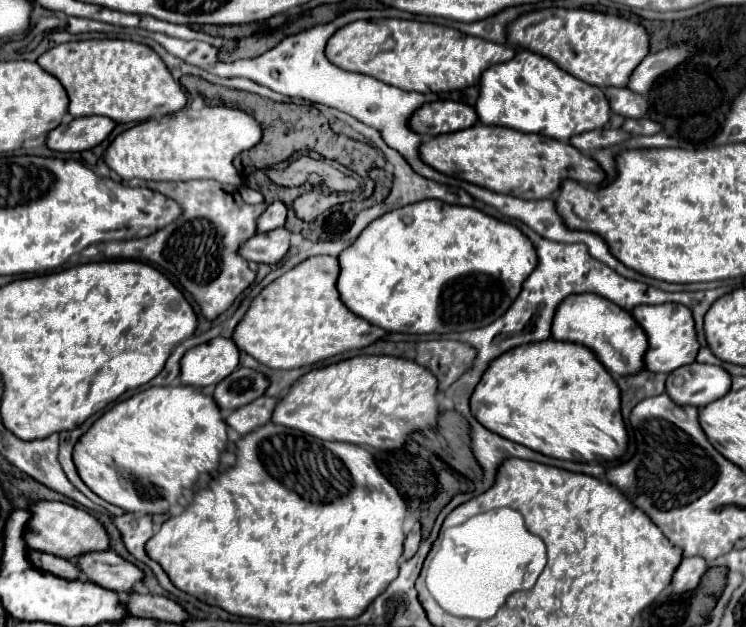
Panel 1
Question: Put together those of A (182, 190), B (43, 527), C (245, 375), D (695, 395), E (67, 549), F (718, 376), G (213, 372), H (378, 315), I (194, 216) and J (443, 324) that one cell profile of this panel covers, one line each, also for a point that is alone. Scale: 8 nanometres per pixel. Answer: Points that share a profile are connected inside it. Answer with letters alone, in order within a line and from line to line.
A I
B E
C
D F
G
H J

